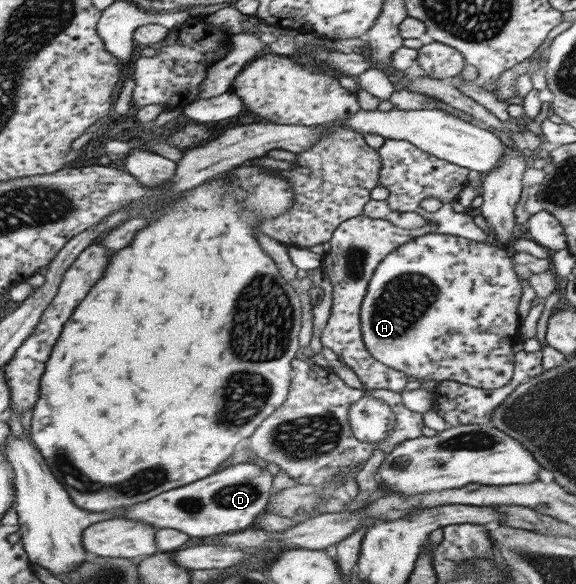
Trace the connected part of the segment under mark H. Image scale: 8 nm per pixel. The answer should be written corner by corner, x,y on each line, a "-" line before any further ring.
431,232
414,237
410,242
398,246
392,253
384,255
384,258
375,266
372,276
368,279
367,287
359,306
359,327
364,348
374,360
384,366
404,373
406,376
414,376
420,381
433,380
440,383
444,380
452,380
487,391
491,388
504,386
513,373
513,352
511,346
518,340
520,322
516,308
521,301
523,290
520,279
512,269
512,262
505,252
494,243
489,245
484,242
475,242
467,238

